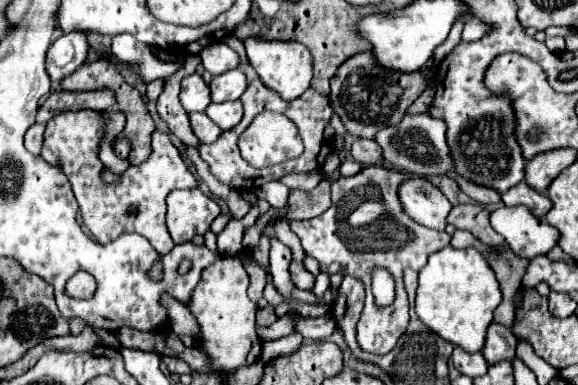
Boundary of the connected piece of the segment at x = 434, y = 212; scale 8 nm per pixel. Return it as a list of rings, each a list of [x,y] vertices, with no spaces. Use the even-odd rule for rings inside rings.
[[[405,179],[397,187],[399,201],[403,205],[403,211],[419,225],[425,225],[435,231],[445,229],[445,217],[451,211],[451,203],[445,199],[445,195],[427,179],[427,185],[417,183],[413,179]]]

